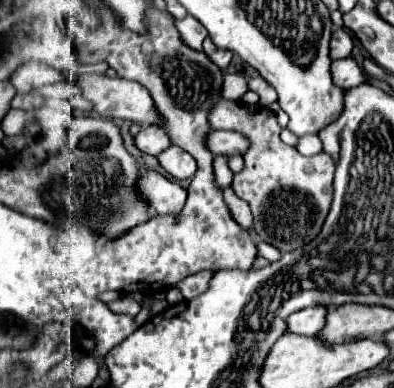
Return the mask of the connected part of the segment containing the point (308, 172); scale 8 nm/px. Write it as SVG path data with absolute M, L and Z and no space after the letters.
M222 100L218 110L210 114L210 126L214 130L238 130L250 140L250 150L244 156L244 170L234 174L234 192L246 200L254 214L256 234L276 246L280 252L288 252L310 242L322 228L324 218L332 202L332 178L334 162L326 152L316 156L302 156L296 148L286 146L280 140L280 124L272 110L262 108L258 114L248 116L244 106L232 100Z

